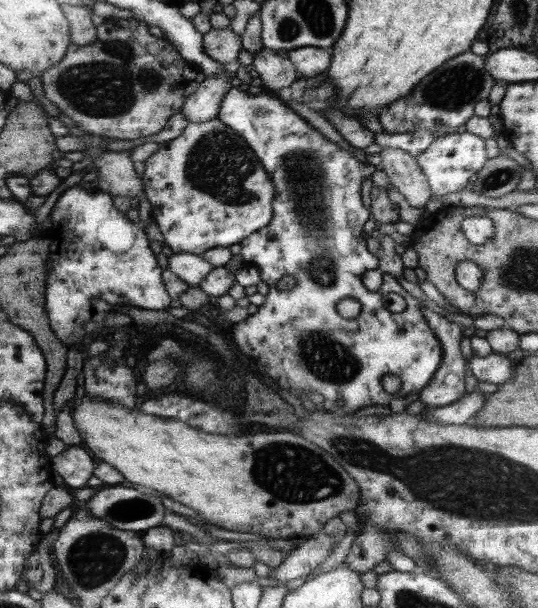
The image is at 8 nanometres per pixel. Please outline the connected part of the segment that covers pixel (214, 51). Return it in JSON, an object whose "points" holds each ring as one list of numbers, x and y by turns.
{"points":[[230,26,223,29,211,29,204,34,204,51,209,58,223,65,236,66,237,56,241,52,242,39]]}

